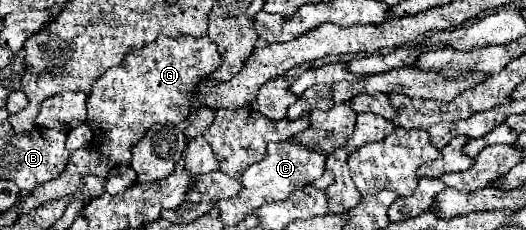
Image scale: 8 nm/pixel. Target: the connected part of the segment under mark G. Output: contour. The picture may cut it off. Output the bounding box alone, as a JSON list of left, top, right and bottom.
[88,36,220,164]

